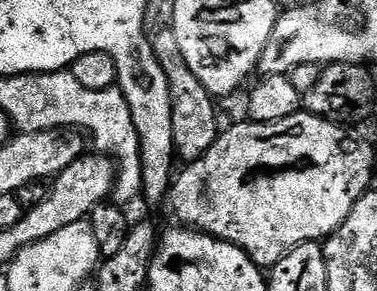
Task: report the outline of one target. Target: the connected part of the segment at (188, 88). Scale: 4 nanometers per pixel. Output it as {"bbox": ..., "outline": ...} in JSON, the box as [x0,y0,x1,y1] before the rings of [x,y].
{"bbox":[152,29,219,161],"outline":[[[165,29],[156,36],[152,36],[153,52],[163,65],[163,73],[167,73],[169,88],[173,94],[173,108],[171,109],[171,129],[173,130],[173,149],[176,158],[181,161],[192,161],[198,159],[215,145],[219,134],[217,127],[217,107],[214,96],[191,73],[191,65],[183,57],[183,49],[179,49],[179,41],[175,41],[175,33],[171,29]]]}

